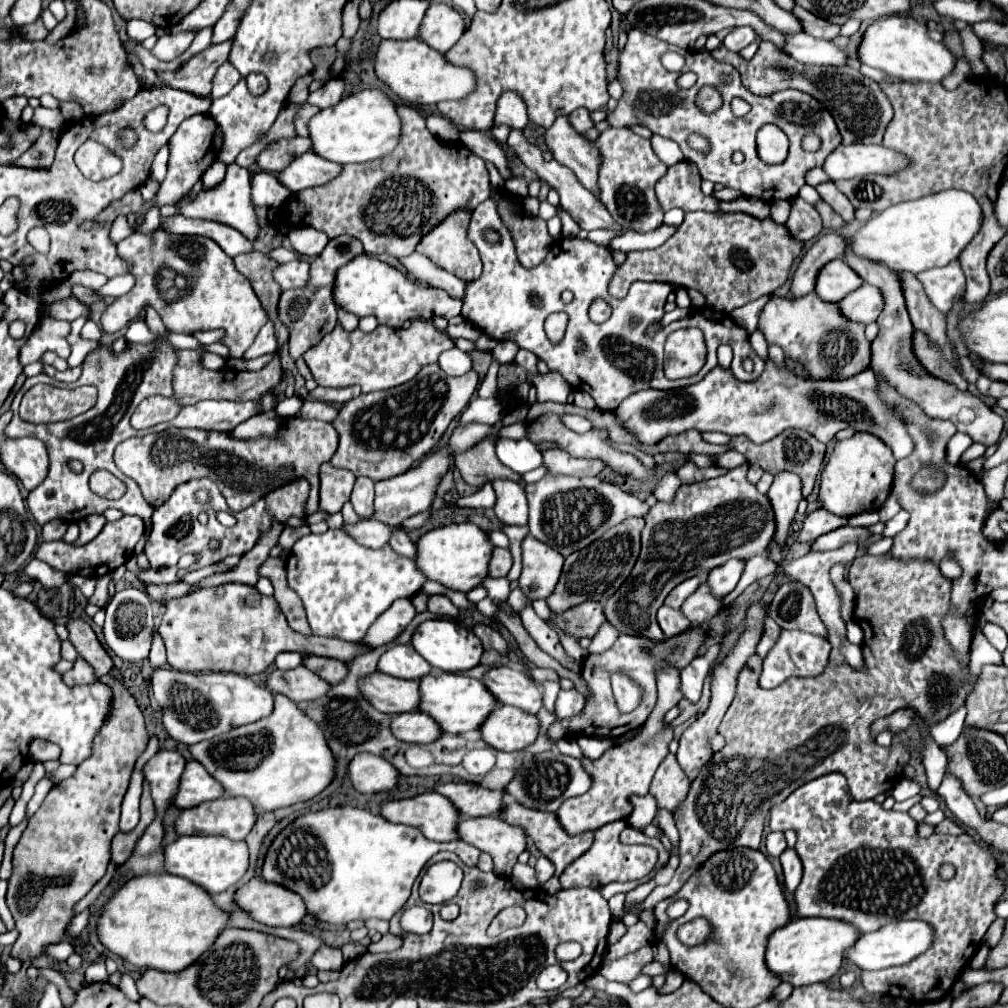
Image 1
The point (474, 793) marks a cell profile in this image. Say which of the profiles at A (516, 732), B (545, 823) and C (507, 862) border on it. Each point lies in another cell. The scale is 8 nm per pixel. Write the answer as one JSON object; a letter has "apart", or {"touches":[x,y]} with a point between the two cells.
{"A":"apart","B":{"touches":[502,808]},"C":{"touches":[478,816]}}

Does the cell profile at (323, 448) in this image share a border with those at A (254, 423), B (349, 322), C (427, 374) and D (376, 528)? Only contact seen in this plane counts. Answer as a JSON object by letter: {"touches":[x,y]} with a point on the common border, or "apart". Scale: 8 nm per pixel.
{"A":{"touches":[257,437]},"B":"apart","C":{"touches":[337,442]},"D":"apart"}

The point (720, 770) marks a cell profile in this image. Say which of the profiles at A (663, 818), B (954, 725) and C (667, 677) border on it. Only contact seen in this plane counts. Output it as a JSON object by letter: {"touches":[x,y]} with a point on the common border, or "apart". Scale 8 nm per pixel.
{"A":{"touches":[677,830]},"B":{"touches":[944,716]},"C":"apart"}

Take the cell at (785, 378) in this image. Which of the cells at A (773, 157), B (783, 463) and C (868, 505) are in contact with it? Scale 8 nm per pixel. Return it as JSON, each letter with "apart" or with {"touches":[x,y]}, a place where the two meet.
{"A":"apart","B":{"touches":[780,433]},"C":{"touches":[881,441]}}

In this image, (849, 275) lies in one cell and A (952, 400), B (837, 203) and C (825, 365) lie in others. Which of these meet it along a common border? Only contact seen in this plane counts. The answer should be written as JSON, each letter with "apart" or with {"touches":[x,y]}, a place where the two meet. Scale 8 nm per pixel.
{"A":{"touches":[853,270]},"B":"apart","C":{"touches":[822,299]}}

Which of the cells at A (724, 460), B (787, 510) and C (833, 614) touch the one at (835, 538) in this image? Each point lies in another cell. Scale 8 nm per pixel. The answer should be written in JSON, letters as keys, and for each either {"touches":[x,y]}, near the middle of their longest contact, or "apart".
{"A":"apart","B":"apart","C":{"touches":[836,548]}}

